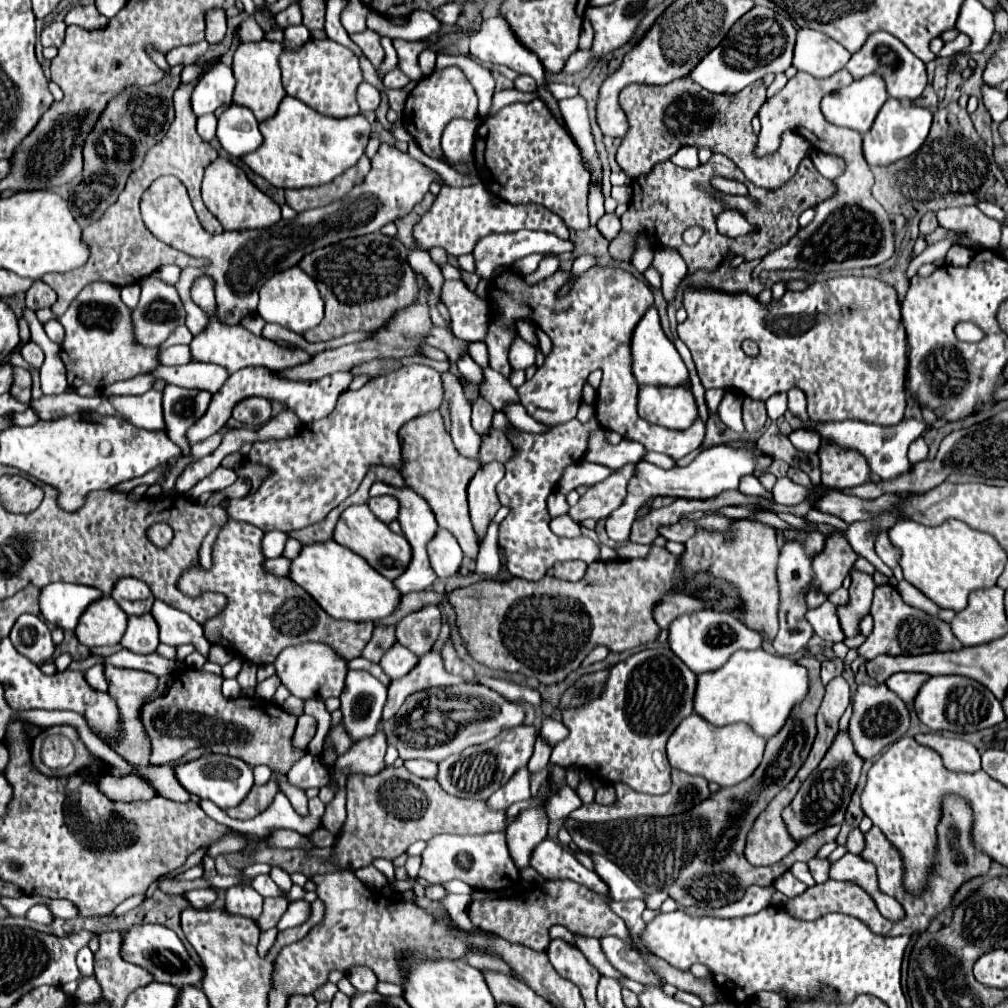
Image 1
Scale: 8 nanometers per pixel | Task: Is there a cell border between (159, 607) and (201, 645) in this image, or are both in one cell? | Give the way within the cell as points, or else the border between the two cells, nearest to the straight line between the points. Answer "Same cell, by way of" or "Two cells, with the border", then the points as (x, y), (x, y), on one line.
Same cell, by way of (190, 626)

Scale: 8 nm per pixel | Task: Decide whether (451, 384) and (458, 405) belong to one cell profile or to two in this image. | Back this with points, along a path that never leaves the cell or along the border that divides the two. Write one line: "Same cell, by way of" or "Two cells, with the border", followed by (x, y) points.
Same cell, by way of (458, 403)

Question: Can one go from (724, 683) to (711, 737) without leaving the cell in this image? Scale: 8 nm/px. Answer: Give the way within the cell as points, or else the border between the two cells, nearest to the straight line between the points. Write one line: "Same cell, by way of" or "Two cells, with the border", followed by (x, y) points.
Two cells, with the border (694, 713), (700, 714), (707, 722), (714, 724), (716, 727), (723, 727), (734, 723), (750, 724), (756, 735), (762, 736), (767, 740)

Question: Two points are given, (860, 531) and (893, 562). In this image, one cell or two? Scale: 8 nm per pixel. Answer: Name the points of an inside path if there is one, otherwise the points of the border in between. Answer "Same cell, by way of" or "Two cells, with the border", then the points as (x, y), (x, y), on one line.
Two cells, with the border (889, 530), (884, 529), (878, 533), (878, 536), (875, 538), (874, 549), (877, 556), (892, 571)

